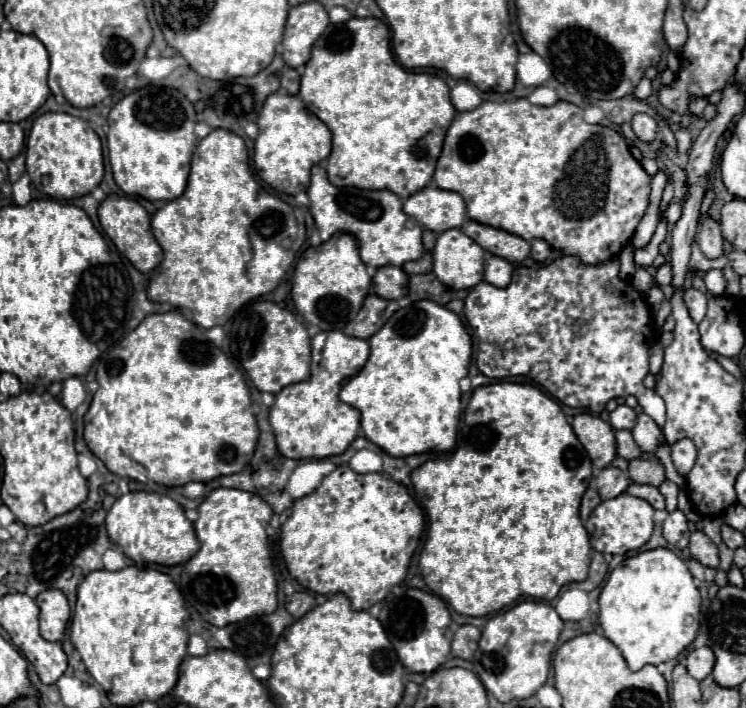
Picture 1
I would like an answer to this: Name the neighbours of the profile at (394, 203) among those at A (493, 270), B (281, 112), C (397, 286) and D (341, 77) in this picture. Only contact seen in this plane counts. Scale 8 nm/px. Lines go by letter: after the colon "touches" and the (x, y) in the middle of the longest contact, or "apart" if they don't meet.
A: apart
B: touches (310, 174)
C: touches (387, 265)
D: touches (382, 189)

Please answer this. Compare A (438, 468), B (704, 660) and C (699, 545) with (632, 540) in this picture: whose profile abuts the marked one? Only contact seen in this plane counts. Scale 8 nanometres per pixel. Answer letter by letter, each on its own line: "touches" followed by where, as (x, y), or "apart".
A: touches (588, 536)
B: apart
C: apart

